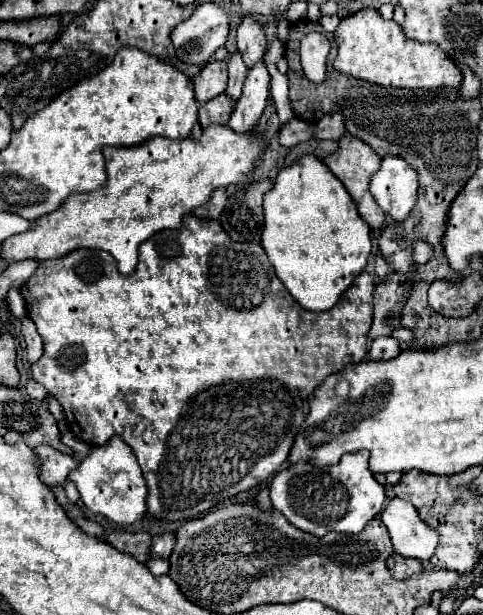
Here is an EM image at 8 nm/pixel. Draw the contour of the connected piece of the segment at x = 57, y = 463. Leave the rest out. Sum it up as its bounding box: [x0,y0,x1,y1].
[34,447,78,487]

